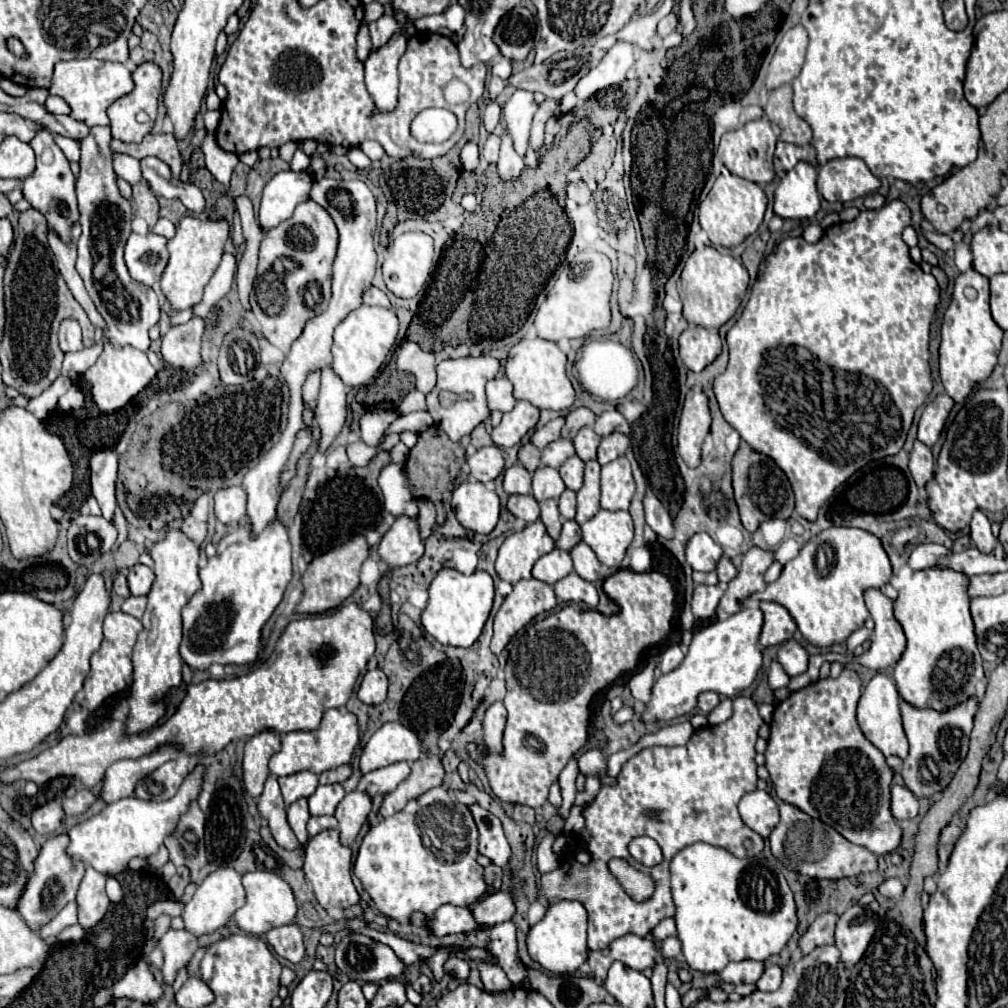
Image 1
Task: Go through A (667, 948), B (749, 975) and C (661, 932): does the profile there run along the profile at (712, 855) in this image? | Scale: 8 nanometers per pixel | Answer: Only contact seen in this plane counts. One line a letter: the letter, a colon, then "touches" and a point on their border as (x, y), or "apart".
A: touches (680, 947)
B: touches (741, 960)
C: touches (675, 926)

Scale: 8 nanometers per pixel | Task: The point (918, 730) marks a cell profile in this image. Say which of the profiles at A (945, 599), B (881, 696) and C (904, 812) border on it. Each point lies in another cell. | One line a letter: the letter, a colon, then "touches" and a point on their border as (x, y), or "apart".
A: touches (934, 709)
B: touches (903, 730)
C: touches (911, 792)

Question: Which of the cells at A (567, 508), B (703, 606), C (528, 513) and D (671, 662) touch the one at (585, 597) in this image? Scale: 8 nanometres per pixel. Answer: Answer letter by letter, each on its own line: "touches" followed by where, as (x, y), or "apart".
A: apart
B: apart
C: apart
D: apart

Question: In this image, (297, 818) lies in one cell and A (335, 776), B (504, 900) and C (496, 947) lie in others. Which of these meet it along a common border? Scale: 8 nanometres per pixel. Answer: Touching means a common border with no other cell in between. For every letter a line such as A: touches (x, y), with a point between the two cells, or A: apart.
A: apart
B: apart
C: apart

